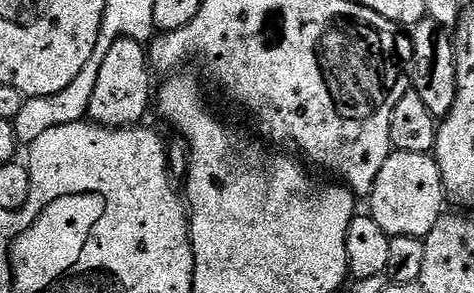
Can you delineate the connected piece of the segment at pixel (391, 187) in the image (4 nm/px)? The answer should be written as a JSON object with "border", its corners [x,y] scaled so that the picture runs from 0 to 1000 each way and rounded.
{"border":[[[823,519],[808,584],[791,611],[787,655],[774,676],[776,724],[823,809],[867,802],[895,816],[935,737],[930,696],[941,696],[943,662],[930,621],[930,587],[920,532],[901,522]]]}

